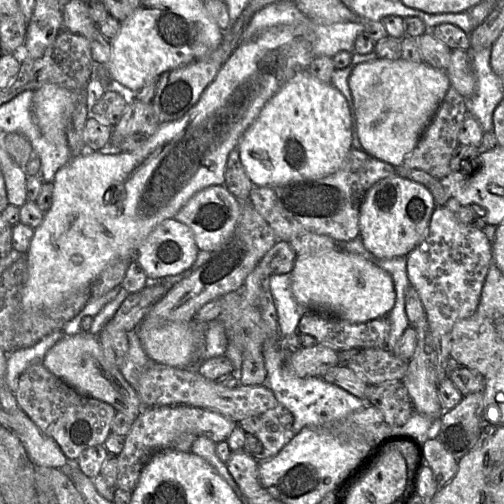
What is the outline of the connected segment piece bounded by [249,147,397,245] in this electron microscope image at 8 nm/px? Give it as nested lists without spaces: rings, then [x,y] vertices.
[[[353,148],[334,173],[315,180],[291,182],[278,186],[254,186],[249,201],[272,228],[278,240],[312,232],[330,236],[344,245],[360,236],[360,206],[367,191],[379,180],[397,175],[396,167],[364,150]]]

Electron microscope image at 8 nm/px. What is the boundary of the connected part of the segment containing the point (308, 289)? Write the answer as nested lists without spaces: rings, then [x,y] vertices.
[[[335,248],[324,254],[296,257],[289,273],[296,302],[306,311],[323,312],[351,323],[387,316],[396,301],[391,275],[361,255]]]

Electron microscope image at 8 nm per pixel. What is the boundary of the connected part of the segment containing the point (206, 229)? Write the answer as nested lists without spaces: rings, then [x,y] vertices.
[[[212,185],[197,192],[175,215],[193,232],[199,250],[212,252],[219,248],[233,233],[241,214],[242,201],[224,185]]]

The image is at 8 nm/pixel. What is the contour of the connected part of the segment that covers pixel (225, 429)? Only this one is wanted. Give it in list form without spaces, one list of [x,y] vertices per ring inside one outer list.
[[[186,405],[144,408],[125,436],[123,450],[117,455],[116,488],[133,491],[149,460],[160,451],[174,449],[177,441],[186,437],[193,437],[196,440],[199,436],[205,436],[214,443],[220,443],[228,439],[237,424],[217,412]]]

